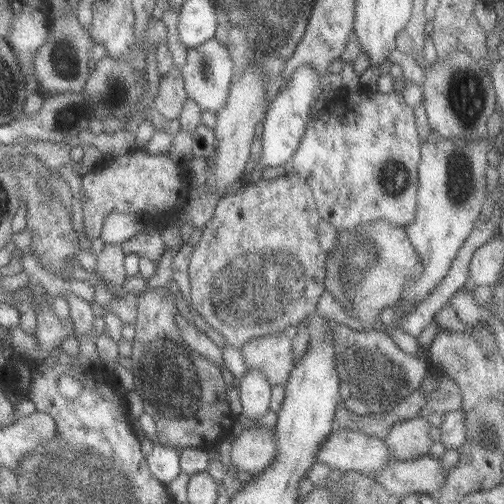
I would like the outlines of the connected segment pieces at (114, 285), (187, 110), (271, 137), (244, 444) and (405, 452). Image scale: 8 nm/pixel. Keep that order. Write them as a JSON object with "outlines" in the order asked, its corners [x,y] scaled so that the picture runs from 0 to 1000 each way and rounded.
{"outlines":[[[[208,484],[200,500],[190,504],[192,544],[220,579],[242,571],[244,556],[252,554],[242,516],[244,498],[238,484]]],[[[423,73],[409,79],[399,93],[371,99],[367,129],[363,129],[357,147],[365,185],[373,196],[361,206],[351,234],[357,258],[381,262],[397,244],[399,220],[427,226],[446,206],[454,169],[462,157],[460,137],[462,127],[454,107]]],[[[593,133],[575,151],[571,163],[558,169],[546,196],[528,212],[524,232],[518,238],[522,258],[512,310],[512,325],[520,333],[534,333],[534,329],[569,331],[569,323],[603,264],[607,242],[615,234],[613,216],[625,196],[631,165],[629,147],[617,133]]],[[[514,841],[468,853],[454,889],[454,921],[474,938],[512,942],[546,909],[546,859]]],[[[823,825],[813,833],[792,835],[768,859],[768,867],[762,871],[764,887],[776,903],[776,911],[784,915],[804,915],[827,911],[835,905],[849,903],[857,873],[853,871],[853,853],[861,847],[853,841],[853,825]]]]}

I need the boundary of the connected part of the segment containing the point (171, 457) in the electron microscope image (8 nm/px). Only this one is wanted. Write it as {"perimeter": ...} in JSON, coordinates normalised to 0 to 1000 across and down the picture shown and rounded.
{"perimeter":[[[315,883],[306,885],[288,909],[298,944],[317,960],[333,960],[355,942],[353,901],[343,891]]]}

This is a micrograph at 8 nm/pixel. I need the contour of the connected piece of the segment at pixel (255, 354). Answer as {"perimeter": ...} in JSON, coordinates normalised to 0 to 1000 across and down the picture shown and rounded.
{"perimeter":[[[560,659],[502,669],[476,687],[476,704],[488,734],[512,734],[534,768],[563,766],[583,728],[575,673]]]}

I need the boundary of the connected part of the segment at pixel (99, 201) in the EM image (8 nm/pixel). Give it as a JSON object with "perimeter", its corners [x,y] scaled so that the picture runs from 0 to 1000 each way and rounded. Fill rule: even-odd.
{"perimeter":[[[268,282],[268,290],[262,290],[260,300],[242,306],[240,310],[224,310],[224,313],[212,313],[212,310],[200,308],[200,317],[185,329],[185,335],[177,341],[163,347],[161,355],[161,373],[159,373],[159,397],[161,405],[161,421],[163,421],[163,438],[165,438],[165,458],[167,464],[177,476],[188,476],[188,472],[198,472],[198,452],[210,425],[220,425],[220,421],[232,421],[232,425],[274,425],[276,433],[280,433],[280,440],[292,448],[292,456],[288,460],[276,460],[276,464],[312,464],[317,468],[321,456],[331,456],[331,452],[343,452],[343,460],[347,460],[347,468],[351,468],[351,480],[343,484],[343,488],[331,488],[327,480],[323,480],[323,488],[327,488],[327,496],[333,492],[345,490],[357,482],[353,472],[357,470],[355,458],[349,454],[349,448],[343,448],[341,438],[353,431],[353,423],[359,421],[361,413],[367,409],[367,401],[371,401],[371,385],[375,385],[375,365],[371,353],[371,323],[363,321],[365,325],[351,325],[343,321],[329,306],[315,304],[315,306],[300,306],[296,302],[288,302],[286,296],[280,296],[278,286]]]}

